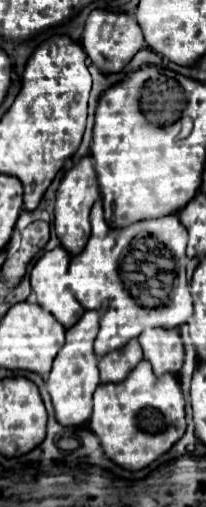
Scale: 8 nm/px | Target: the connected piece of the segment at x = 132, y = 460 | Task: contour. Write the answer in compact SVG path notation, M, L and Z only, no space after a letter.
M142 360L126 380L118 384L100 384L94 392L94 412L88 422L90 430L100 438L100 444L106 452L106 456L120 464L126 470L142 470L150 462L154 462L158 456L168 452L172 444L176 444L184 430L186 430L186 412L184 412L184 396L180 390L180 383L174 374L164 374L164 376L154 376L152 366L148 360Z

